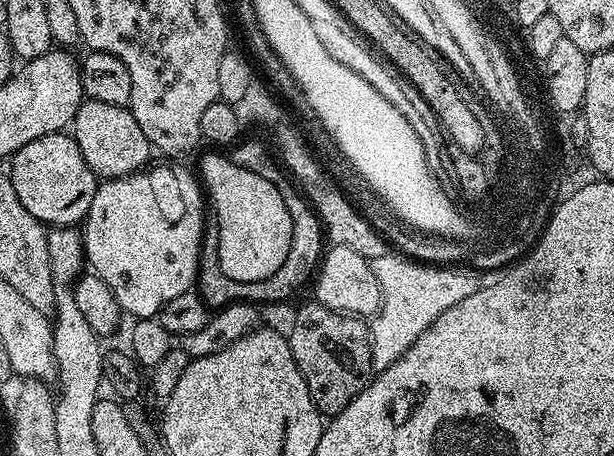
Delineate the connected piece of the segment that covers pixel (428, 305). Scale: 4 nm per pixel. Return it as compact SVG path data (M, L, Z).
M386 251L372 258L371 264L381 292L381 309L371 321L371 359L377 371L391 367L391 363L398 361L413 346L415 339L435 323L435 319L455 307L455 303L463 303L463 299L479 287L476 272L468 273L462 267L422 265L396 251Z

